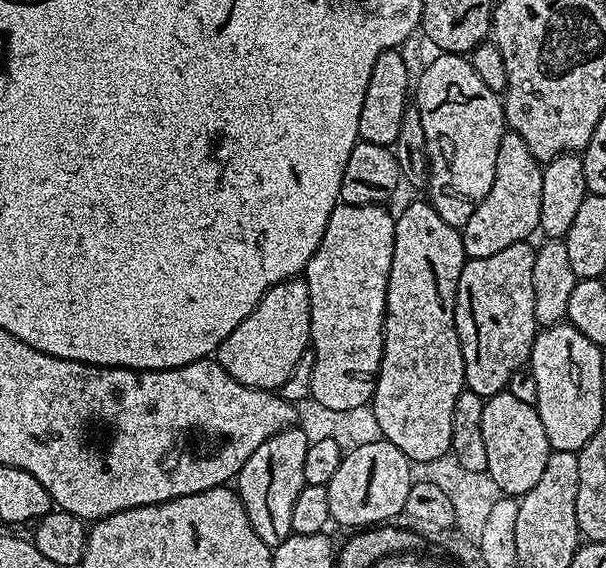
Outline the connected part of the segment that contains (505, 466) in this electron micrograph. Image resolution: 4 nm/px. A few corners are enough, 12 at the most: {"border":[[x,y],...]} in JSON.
{"border":[[506,390],[481,414],[504,497],[537,486],[553,449],[534,404]]}

